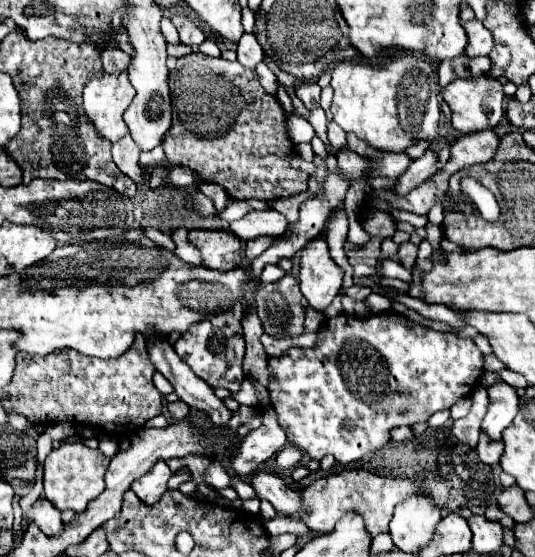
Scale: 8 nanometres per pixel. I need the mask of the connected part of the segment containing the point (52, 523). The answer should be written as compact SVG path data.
M35 502L31 512L27 514L27 520L33 520L41 528L41 532L47 536L55 536L63 530L61 512L57 512L53 508L53 504L47 504L47 502L43 502L43 504Z

